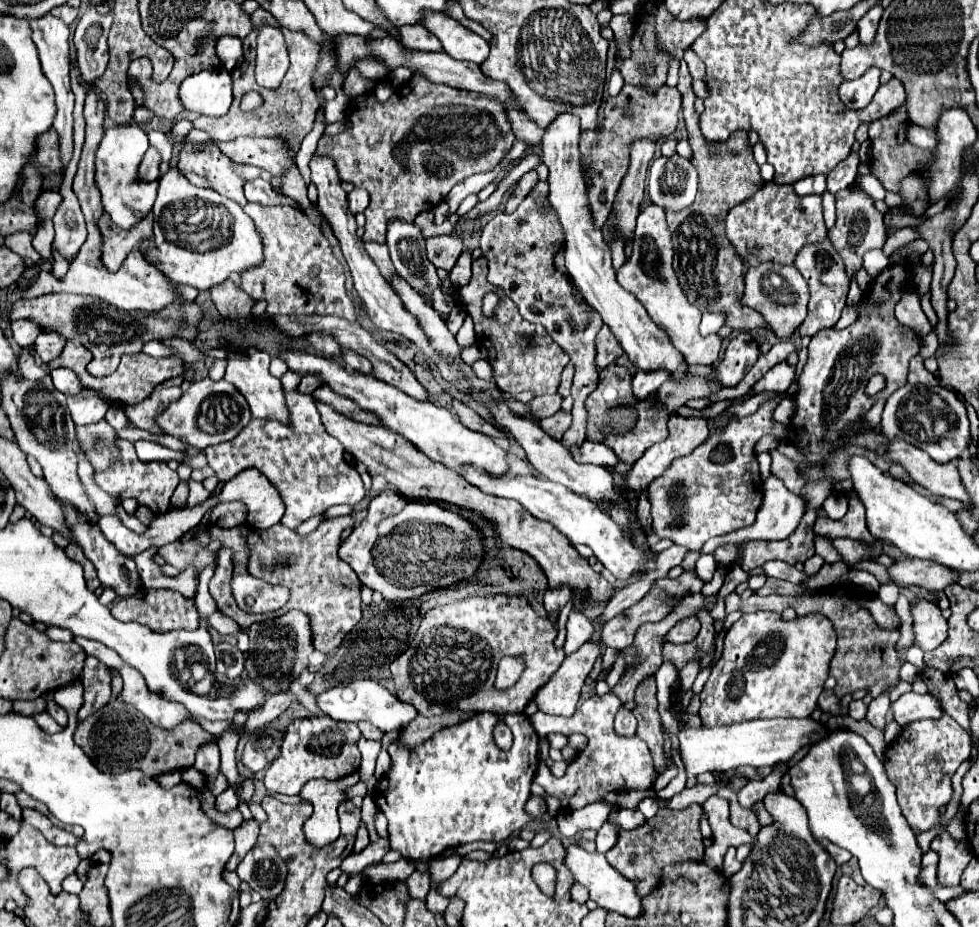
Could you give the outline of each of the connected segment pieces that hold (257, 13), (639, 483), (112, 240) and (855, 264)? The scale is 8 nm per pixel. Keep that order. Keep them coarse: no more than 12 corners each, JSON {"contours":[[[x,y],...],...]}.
{"contours":[[[255,9],[251,21],[255,25],[277,25],[277,19],[265,11]],[[669,415],[669,437],[627,471],[637,493],[709,435],[703,417]],[[107,213],[99,219],[103,265],[119,271],[125,257],[153,233],[153,213],[129,231]],[[859,189],[837,197],[829,231],[853,277],[887,231],[873,199]]]}

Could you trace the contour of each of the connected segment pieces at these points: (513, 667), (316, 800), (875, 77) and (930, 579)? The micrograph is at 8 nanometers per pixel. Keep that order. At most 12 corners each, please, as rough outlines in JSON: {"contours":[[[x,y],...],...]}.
{"contours":[[[503,657],[495,687],[509,689],[517,683],[523,663]],[[359,773],[311,779],[299,795],[315,809],[303,825],[313,849],[339,839],[337,807]],[[871,67],[839,87],[847,107],[861,109],[879,87],[881,69]],[[897,559],[889,581],[901,589],[945,589],[959,571],[923,559]]]}

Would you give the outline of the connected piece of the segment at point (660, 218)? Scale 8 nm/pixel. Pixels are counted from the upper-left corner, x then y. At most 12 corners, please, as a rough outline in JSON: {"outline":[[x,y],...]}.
{"outline":[[665,213],[637,217],[617,281],[689,365],[713,367],[723,339],[701,337],[701,309],[675,269]]}

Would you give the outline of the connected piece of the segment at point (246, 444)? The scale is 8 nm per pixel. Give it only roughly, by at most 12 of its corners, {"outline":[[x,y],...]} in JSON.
{"outline":[[281,377],[293,421],[251,419],[205,449],[227,482],[259,469],[297,529],[365,497],[315,401]]}

